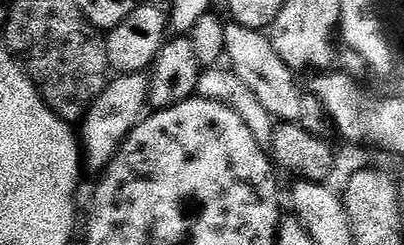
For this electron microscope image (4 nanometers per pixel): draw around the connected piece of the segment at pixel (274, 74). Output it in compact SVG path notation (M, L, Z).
M236 24L226 25L225 58L230 62L228 65L235 76L251 88L256 99L278 123L296 122L307 132L322 136L330 133L331 123L323 104L306 87L304 90L297 83L298 75L295 71L287 64L283 64L283 60L279 60L279 52L275 52L268 33Z

